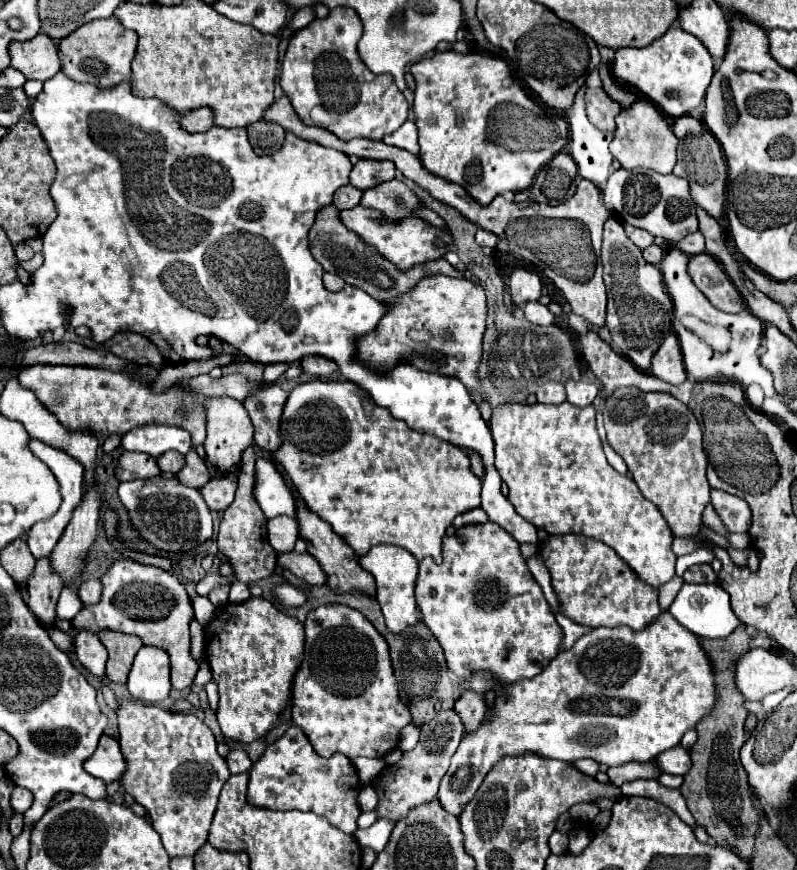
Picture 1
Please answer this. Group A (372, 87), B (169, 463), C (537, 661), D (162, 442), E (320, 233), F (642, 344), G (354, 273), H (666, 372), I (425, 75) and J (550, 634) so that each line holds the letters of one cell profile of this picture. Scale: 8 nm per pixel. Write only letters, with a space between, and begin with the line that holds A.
A
B
C J
D
E G
F
H
I

